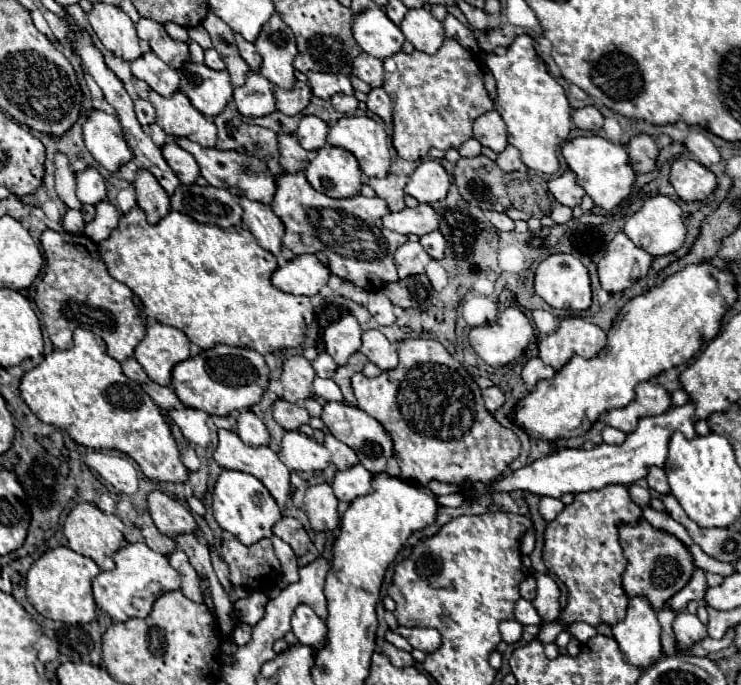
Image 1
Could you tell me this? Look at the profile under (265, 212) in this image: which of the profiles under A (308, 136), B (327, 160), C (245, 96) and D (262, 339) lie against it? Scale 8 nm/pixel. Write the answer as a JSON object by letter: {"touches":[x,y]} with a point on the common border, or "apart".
{"A":"apart","B":"apart","C":"apart","D":{"touches":[257,241]}}

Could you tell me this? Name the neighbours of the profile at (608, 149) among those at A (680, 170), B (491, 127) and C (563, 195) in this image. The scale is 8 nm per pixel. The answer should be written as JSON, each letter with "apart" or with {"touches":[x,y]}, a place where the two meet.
{"A":"apart","B":"apart","C":{"touches":[577,180]}}

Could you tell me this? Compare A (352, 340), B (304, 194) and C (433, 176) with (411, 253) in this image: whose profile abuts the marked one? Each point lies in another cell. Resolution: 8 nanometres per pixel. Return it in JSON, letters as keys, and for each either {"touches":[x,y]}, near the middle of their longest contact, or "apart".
{"A":"apart","B":{"touches":[394,260]},"C":"apart"}

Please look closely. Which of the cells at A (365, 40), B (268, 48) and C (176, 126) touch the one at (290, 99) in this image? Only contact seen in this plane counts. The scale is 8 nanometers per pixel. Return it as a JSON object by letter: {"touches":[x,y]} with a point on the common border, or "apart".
{"A":"apart","B":{"touches":[284,88]},"C":"apart"}

